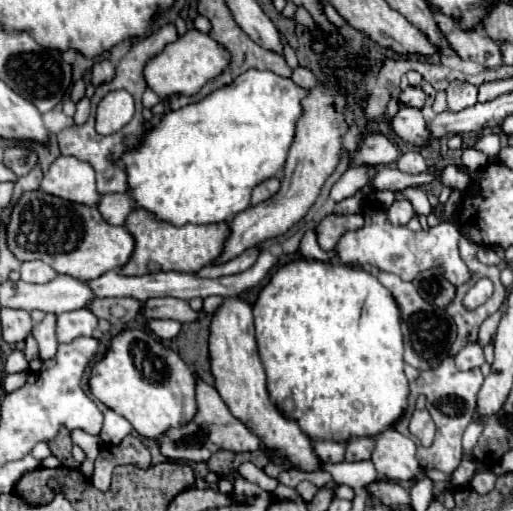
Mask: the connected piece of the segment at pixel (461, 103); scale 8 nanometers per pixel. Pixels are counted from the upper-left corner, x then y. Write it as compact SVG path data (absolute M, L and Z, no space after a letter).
M451 82L445 90L449 110L463 110L477 104L477 86L469 82Z

